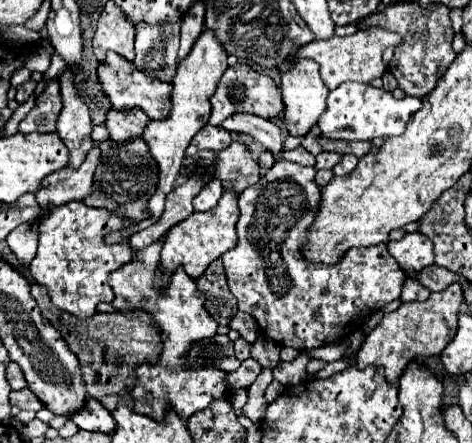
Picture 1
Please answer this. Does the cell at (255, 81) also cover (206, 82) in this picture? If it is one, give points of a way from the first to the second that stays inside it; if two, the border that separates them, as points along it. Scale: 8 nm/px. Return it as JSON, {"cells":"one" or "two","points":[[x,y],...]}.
{"cells":"two","points":[[208,123],[211,114],[210,98],[214,95],[214,92],[216,92],[218,82],[220,82],[220,78],[224,75],[224,72],[229,67]]}

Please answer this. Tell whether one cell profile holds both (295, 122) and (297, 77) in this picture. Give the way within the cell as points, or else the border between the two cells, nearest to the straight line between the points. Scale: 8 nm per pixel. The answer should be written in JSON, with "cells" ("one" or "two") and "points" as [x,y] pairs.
{"cells":"one","points":[[293,100]]}

